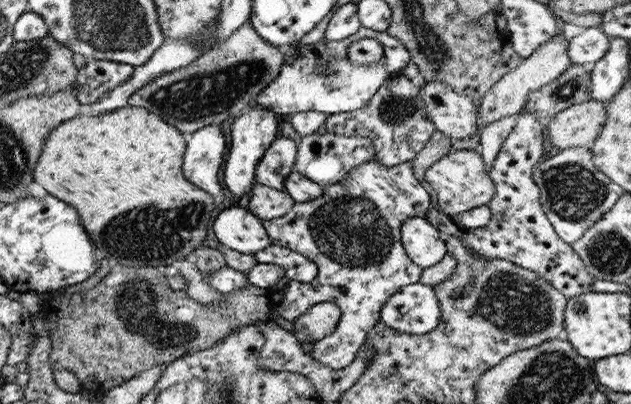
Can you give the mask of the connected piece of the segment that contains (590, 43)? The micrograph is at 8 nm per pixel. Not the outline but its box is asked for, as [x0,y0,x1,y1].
[568,27,611,65]

